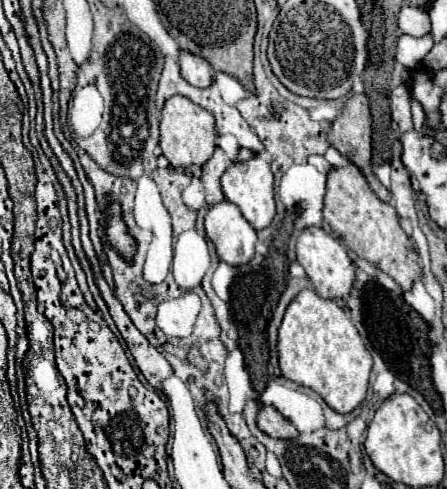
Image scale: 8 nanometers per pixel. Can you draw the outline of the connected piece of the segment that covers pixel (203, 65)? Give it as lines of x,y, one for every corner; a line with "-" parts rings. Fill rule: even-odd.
181,52
179,56
179,66
181,66
181,76
197,86
197,88
209,88
213,84
213,68
205,58
193,56
191,52

